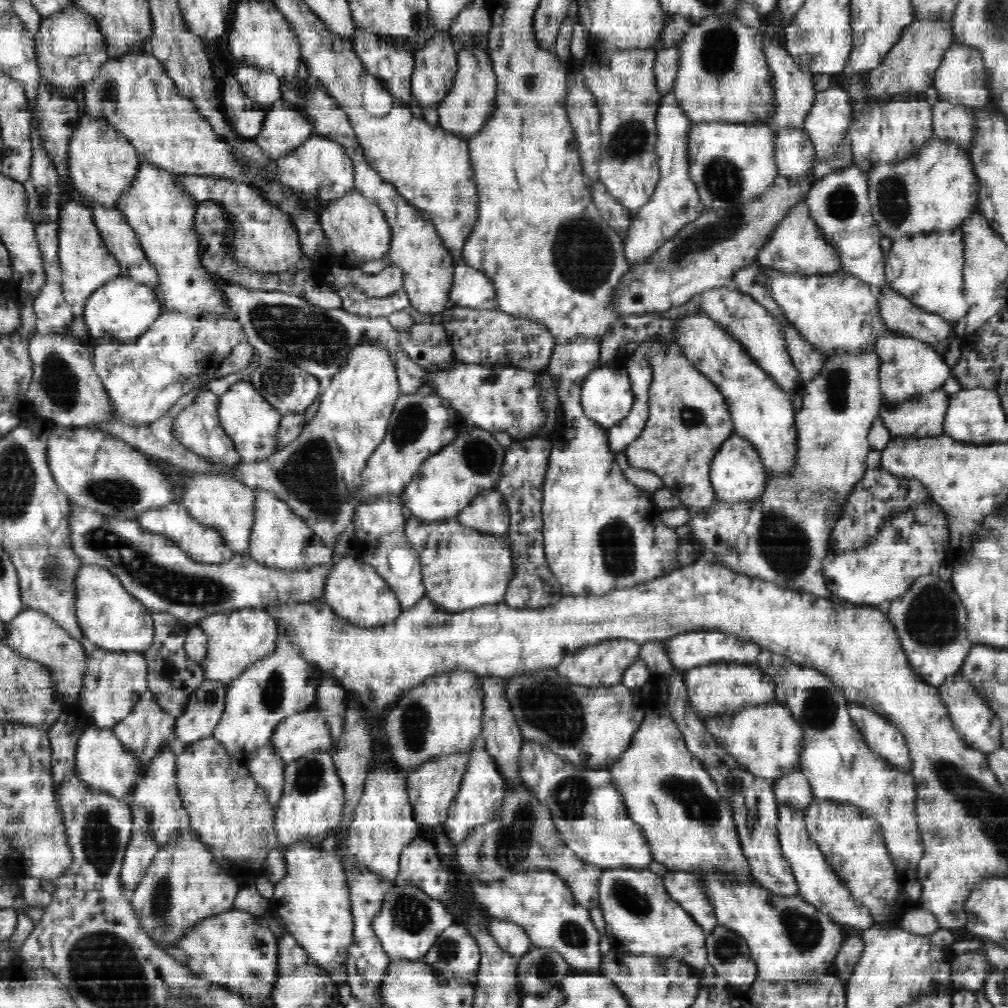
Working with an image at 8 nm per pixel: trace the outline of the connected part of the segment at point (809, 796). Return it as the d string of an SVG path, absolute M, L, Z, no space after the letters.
M790 770L774 782L777 801L788 807L806 810L814 800L810 783L800 770Z

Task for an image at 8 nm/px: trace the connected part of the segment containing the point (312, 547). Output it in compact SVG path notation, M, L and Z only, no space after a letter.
M261 487L254 489L253 494L253 528L248 548L252 560L272 568L305 571L326 564L332 558L333 549L324 546L323 540L309 528L303 517L292 512L286 501Z

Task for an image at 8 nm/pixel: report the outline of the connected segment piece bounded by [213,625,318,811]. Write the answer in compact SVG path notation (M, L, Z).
M280 625L277 628L276 650L246 667L240 676L227 684L225 709L213 733L213 738L224 746L226 753L246 767L263 788L273 811L283 798L286 766L273 742L275 732L284 719L315 707L318 676L312 663L304 659L289 640L289 630Z

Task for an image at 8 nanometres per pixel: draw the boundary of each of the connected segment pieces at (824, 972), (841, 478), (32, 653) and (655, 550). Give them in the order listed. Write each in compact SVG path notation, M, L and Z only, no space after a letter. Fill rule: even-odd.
M700 876L700 881L706 887L715 915L720 925L738 932L747 941L752 960L757 964L757 977L770 983L820 980L830 975L835 966L835 958L845 941L840 926L836 925L827 914L820 912L813 904L806 902L799 894L780 896L775 892L750 881L744 884L733 884L722 877Z
M864 349L856 353L832 353L825 358L824 364L821 366L816 376L805 384L805 396L803 397L803 405L798 411L795 411L795 425L798 432L798 455L795 456L796 470L792 476L780 476L780 478L767 480L764 496L758 502L752 503L725 503L718 502L718 506L708 511L694 512L691 520L688 522L690 526L690 536L700 541L704 547L712 549L714 555L722 561L722 566L726 565L726 570L732 570L737 574L747 574L750 578L759 578L760 580L770 580L780 588L798 589L815 593L816 596L826 597L832 596L831 590L828 590L824 575L822 574L822 566L830 558L830 540L831 533L834 531L835 523L841 518L837 516L837 508L842 505L846 506L846 498L850 496L853 488L856 488L856 482L860 480L861 474L867 469L866 455L870 452L868 432L872 428L874 419L882 410L883 395L879 384L879 368L880 359L878 353L874 349Z
M24 609L7 623L5 641L14 651L31 660L50 667L58 689L62 691L66 705L78 702L87 668L87 656L83 645L67 629L62 628L51 616L40 609Z
M576 340L556 344L546 368L558 391L562 429L556 438L557 443L551 448L543 482L543 543L550 570L564 595L602 596L611 590L636 587L672 572L680 564L682 540L674 528L664 526L660 521L664 510L657 510L649 491L634 486L627 479L608 448L605 428L588 418L581 408L581 388L585 377L598 367L599 341Z

